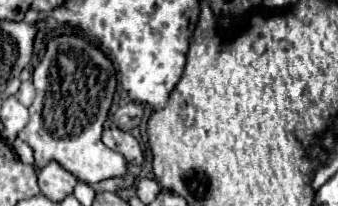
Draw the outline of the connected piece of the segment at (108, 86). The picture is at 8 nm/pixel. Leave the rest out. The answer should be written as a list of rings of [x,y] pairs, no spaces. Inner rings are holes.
[[[60,34],[50,38],[40,64],[32,72],[32,82],[36,88],[36,98],[30,104],[30,122],[18,134],[18,138],[22,138],[32,148],[36,172],[40,172],[48,162],[58,162],[64,170],[86,184],[96,184],[100,180],[126,174],[126,160],[122,154],[106,148],[100,140],[116,92],[116,68],[98,46],[90,44],[80,34]]]

